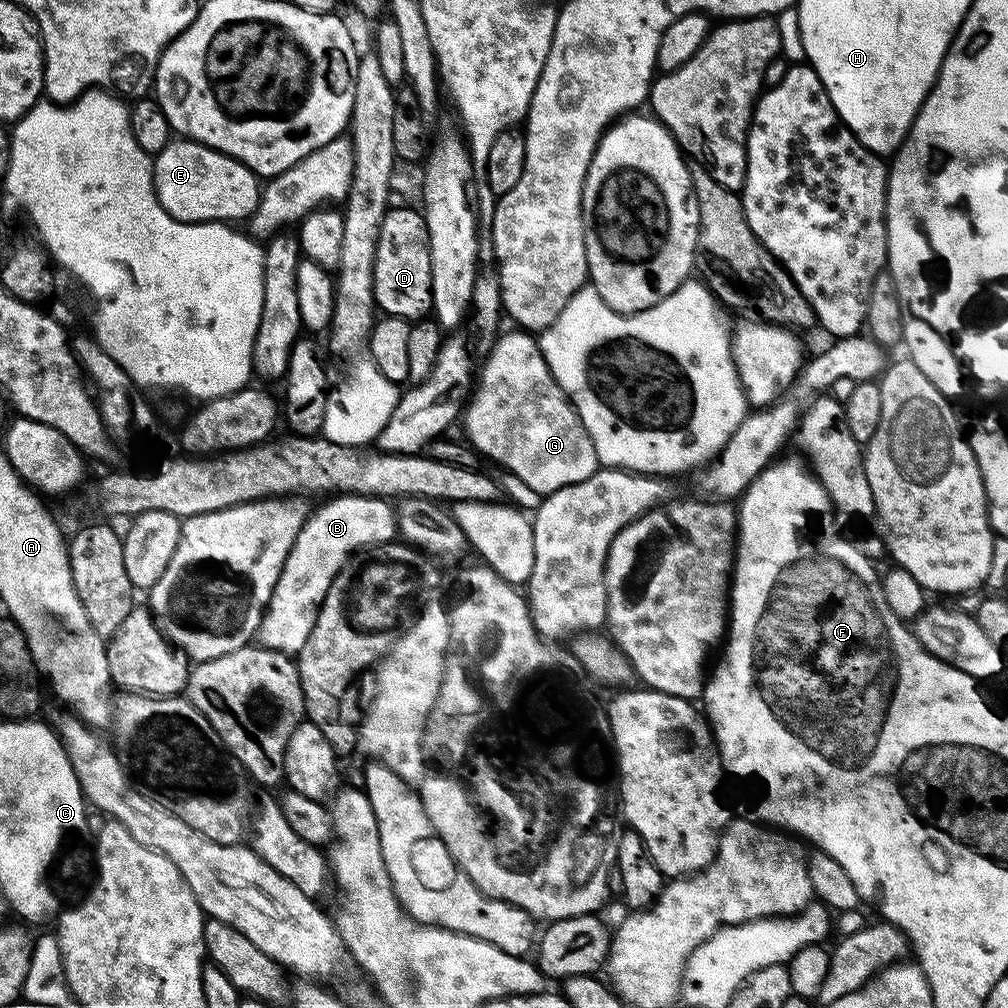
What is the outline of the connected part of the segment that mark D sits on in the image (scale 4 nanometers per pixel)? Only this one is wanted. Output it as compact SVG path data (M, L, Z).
M389 207L378 234L372 267L376 307L383 315L400 316L409 322L423 321L433 311L431 248L423 215L412 208Z

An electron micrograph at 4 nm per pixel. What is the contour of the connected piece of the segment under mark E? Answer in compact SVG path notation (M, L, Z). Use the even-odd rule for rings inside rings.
M187 138L173 139L154 156L152 185L156 188L158 202L174 219L180 220L183 224L247 221L255 212L262 195L261 181L241 160Z

